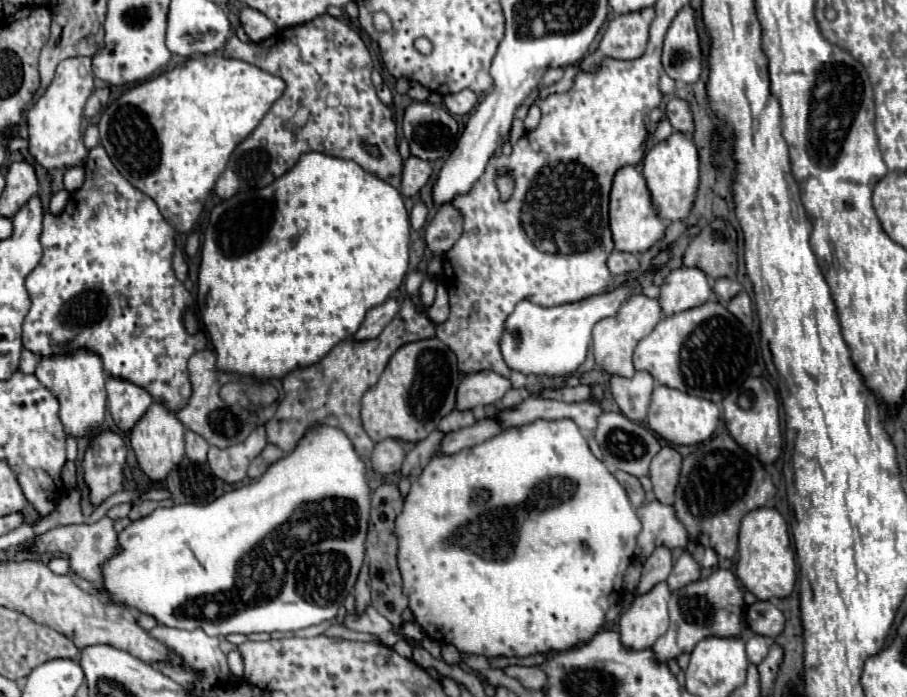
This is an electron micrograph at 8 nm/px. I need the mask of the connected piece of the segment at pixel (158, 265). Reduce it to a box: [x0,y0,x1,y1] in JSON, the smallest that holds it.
[23,147,209,411]

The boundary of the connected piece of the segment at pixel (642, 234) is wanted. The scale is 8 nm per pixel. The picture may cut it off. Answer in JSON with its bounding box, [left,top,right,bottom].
[609,165,665,253]

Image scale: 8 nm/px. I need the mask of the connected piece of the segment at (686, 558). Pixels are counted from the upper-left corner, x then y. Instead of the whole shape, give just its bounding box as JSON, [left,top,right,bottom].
[667,551,701,589]

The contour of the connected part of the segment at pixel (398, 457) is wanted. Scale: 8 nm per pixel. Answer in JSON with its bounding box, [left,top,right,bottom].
[371,439,405,475]

